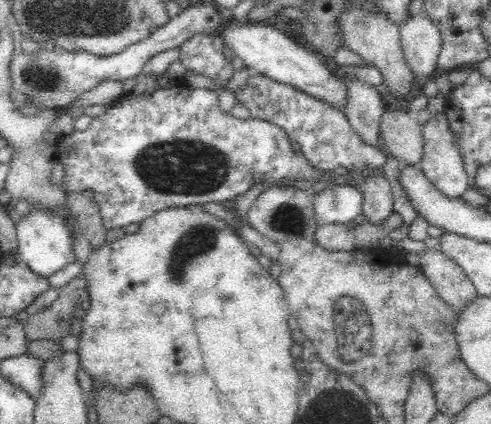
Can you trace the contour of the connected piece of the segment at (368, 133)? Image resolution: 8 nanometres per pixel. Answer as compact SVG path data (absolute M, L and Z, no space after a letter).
M352 77L347 87L347 104L344 113L351 128L367 145L377 147L381 119L388 105L381 99L374 86Z

